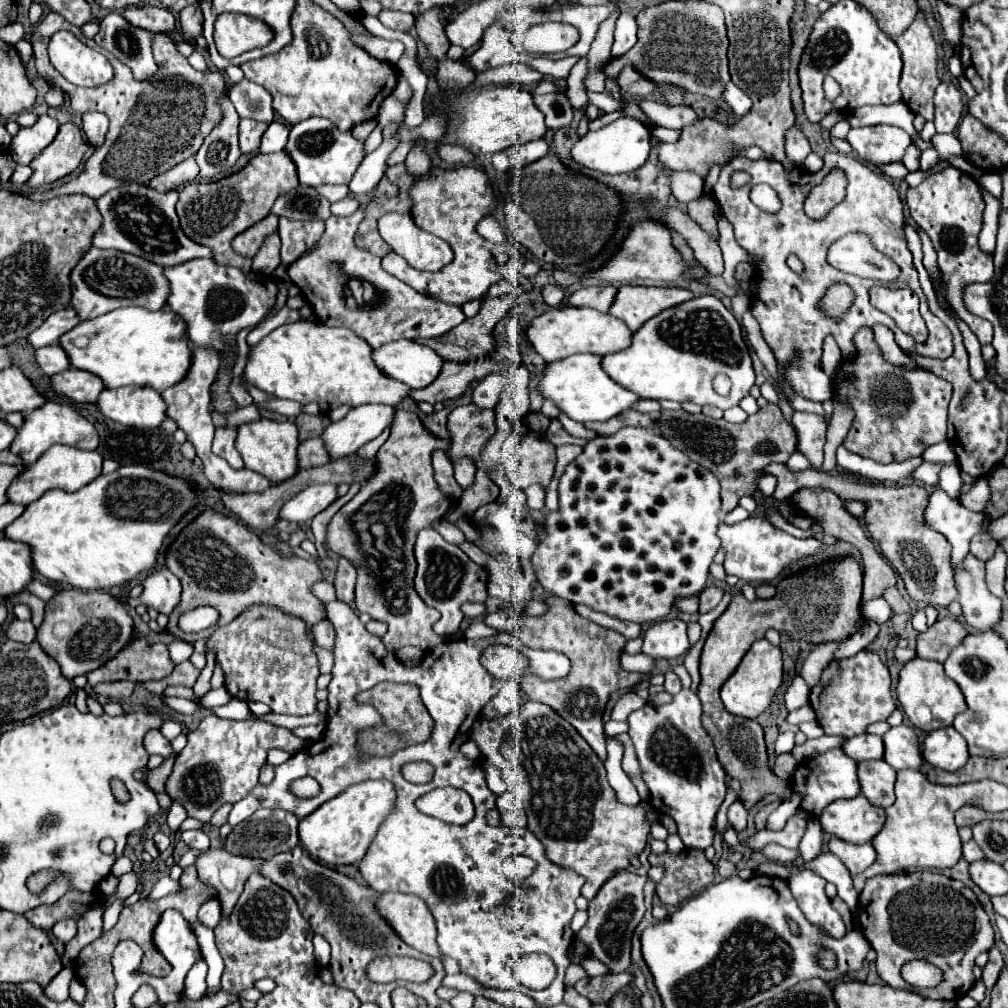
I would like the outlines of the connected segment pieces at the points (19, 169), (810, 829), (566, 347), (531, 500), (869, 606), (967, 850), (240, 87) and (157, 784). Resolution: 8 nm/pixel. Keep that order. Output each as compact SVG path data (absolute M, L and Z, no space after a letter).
M17 165L9 181L13 184L21 185L29 179L31 174L32 169L28 165Z
M809 820L807 830L799 844L799 851L804 862L813 860L822 853L823 830L819 826L819 820Z
M573 306L553 308L553 310L547 310L545 314L533 318L533 322L525 330L525 334L527 334L527 340L533 346L533 350L545 362L555 362L555 360L561 360L561 358L567 358L567 356L579 354L579 352L607 356L607 354L627 348L631 342L631 330L619 318L591 310L591 308L573 308Z
M533 484L525 490L525 496L527 496L527 504L535 510L543 510L543 500L545 500L545 490L539 488L539 484Z
M875 598L875 600L867 600L867 602L861 602L861 612L865 618L871 618L879 624L887 622L891 618L891 608L887 604L885 598Z
M969 840L969 842L965 842L965 844L963 844L963 858L965 858L967 862L983 858L983 852L981 852L981 848L977 846L977 842L975 842L975 840Z
M241 80L229 88L229 98L233 106L237 108L237 114L241 118L255 118L263 122L273 120L273 96L259 84Z
M169 756L169 758L163 760L161 766L149 770L149 774L147 774L147 782L149 782L149 786L151 786L153 790L157 790L157 792L163 792L163 784L165 784L167 776L171 774L171 768L173 768L173 758Z

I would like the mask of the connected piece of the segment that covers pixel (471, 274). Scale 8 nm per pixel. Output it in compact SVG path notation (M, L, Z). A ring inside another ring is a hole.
M457 166L449 170L431 168L425 178L419 178L409 188L409 198L413 202L411 215L415 224L421 230L447 240L455 252L455 258L451 264L447 264L445 268L437 272L421 272L421 270L411 268L399 254L389 252L383 258L383 270L399 278L401 282L409 284L413 290L425 296L443 300L447 304L463 306L465 302L473 298L485 296L489 286L503 278L503 270L509 260L509 256L505 254L501 246L487 242L477 232L479 220L491 216L497 206L495 192L493 192L487 172L481 168L473 168L473 166Z

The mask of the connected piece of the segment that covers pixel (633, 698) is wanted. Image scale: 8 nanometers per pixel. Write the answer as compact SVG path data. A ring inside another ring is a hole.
M633 692L623 694L611 710L611 720L627 720L627 716L641 706L645 706L645 700L641 700L637 694L633 694Z

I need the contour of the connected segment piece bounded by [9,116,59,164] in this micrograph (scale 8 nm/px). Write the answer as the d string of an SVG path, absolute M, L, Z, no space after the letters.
M39 116L37 124L31 128L21 128L17 136L13 136L13 142L9 146L11 158L17 164L29 164L33 156L39 156L51 140L55 140L59 130L59 122L51 116Z

